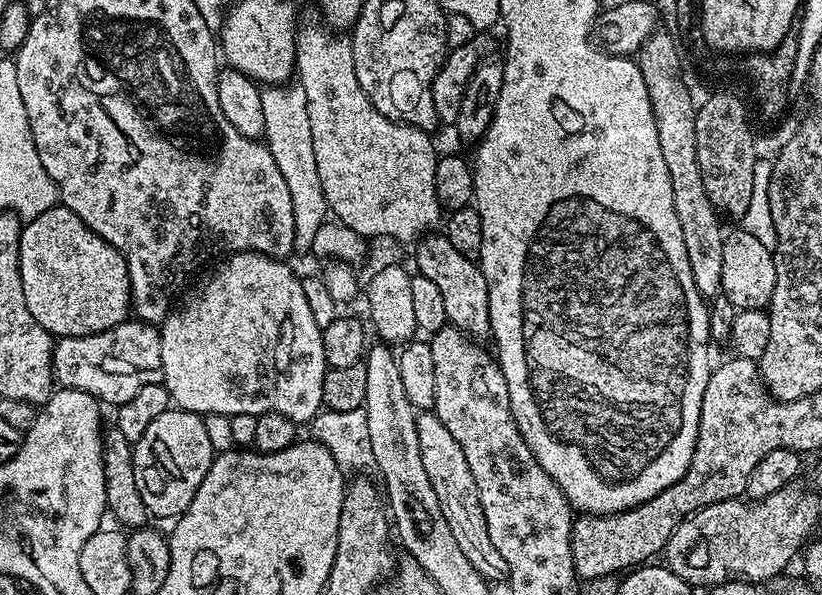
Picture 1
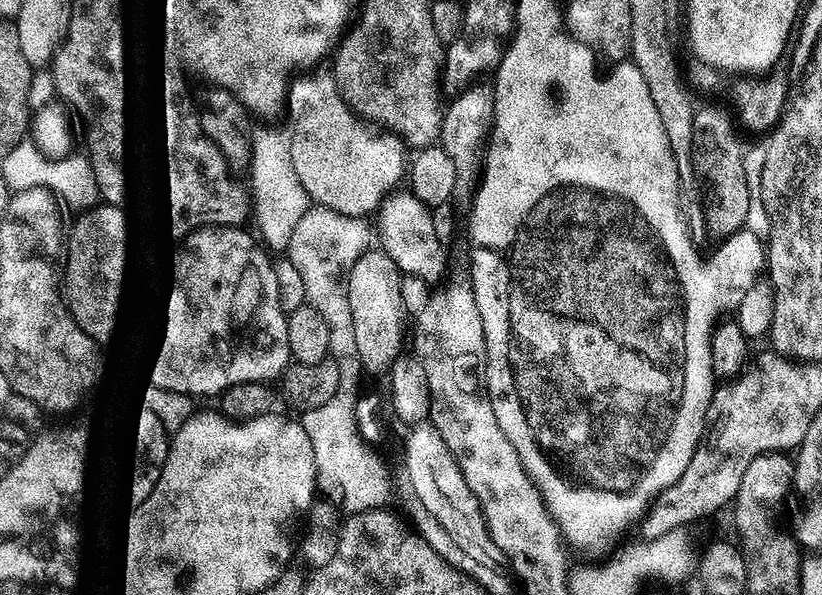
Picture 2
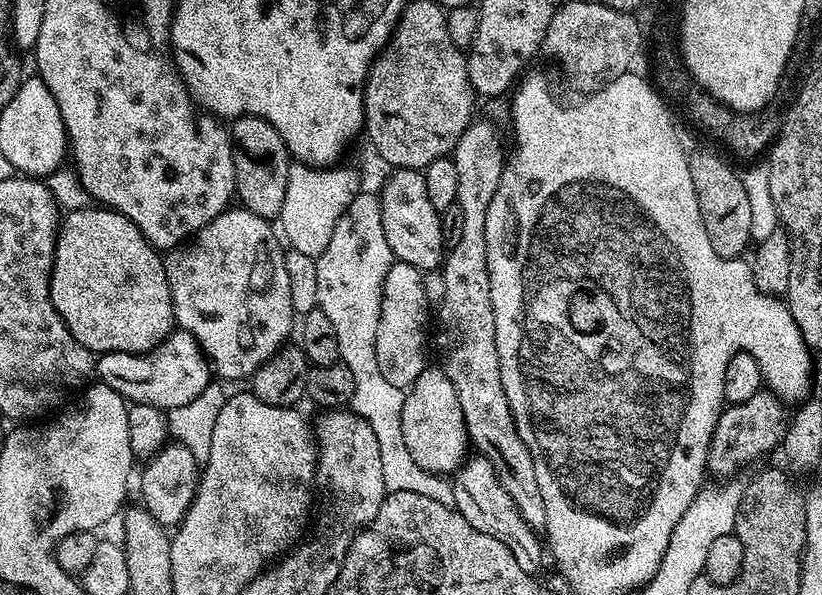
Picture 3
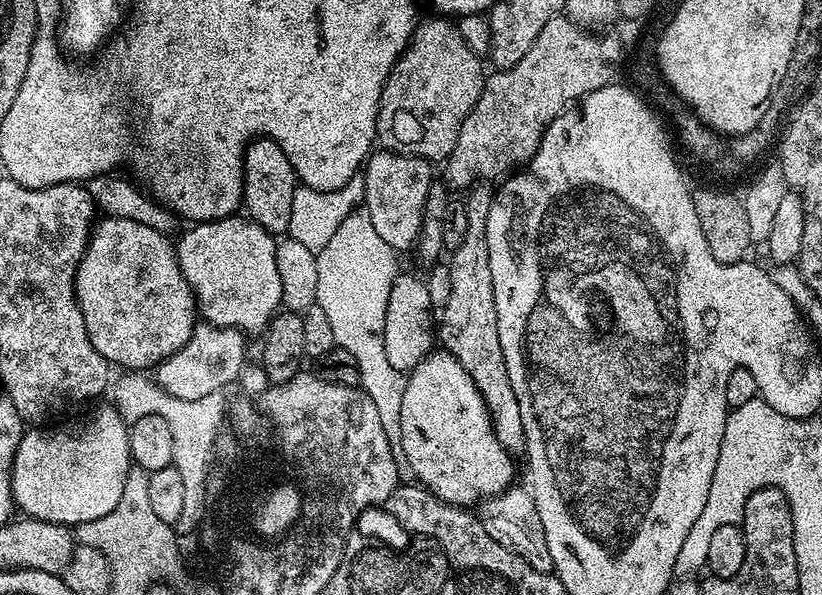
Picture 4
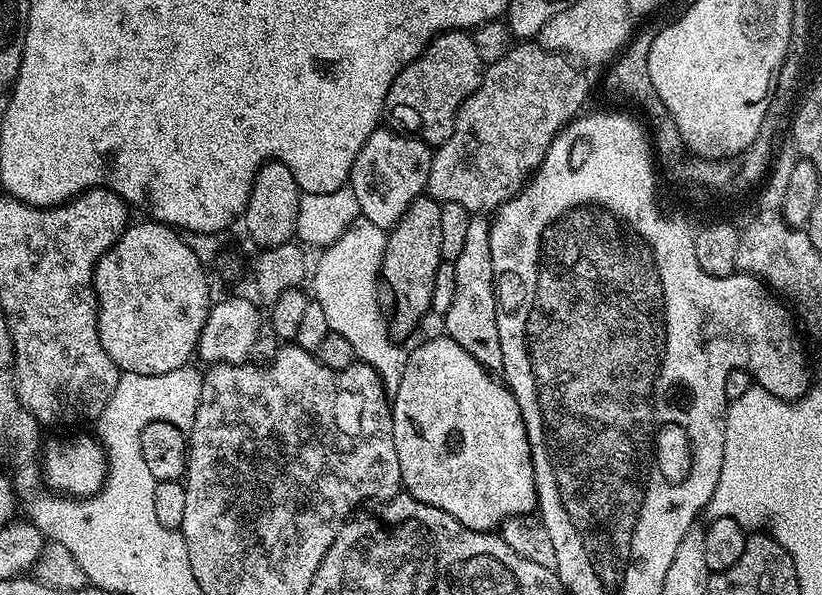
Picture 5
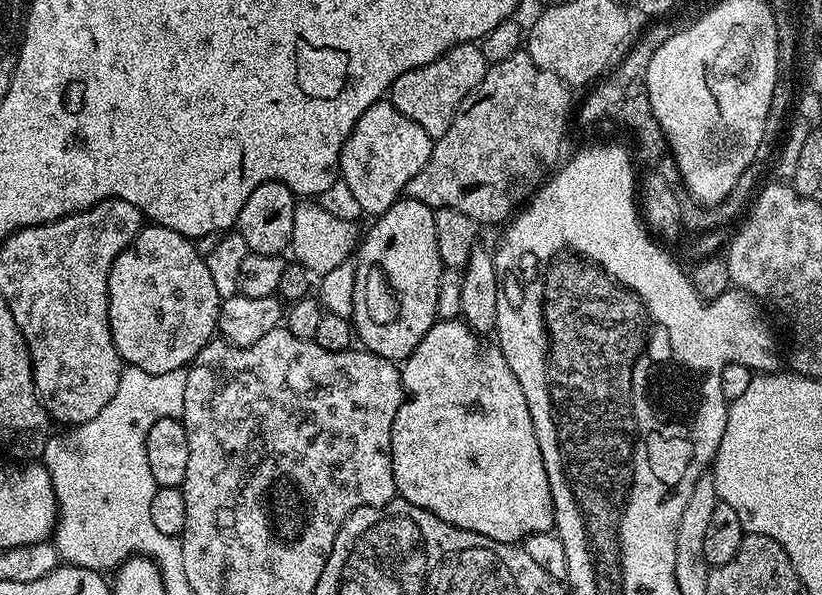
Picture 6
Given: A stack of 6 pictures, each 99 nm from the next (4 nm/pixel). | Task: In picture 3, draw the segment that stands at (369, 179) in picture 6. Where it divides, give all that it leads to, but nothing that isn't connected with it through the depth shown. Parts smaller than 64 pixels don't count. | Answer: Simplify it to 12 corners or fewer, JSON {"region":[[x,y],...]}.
{"region":[[397,168],[378,195],[393,257],[420,273],[446,255],[423,171]]}

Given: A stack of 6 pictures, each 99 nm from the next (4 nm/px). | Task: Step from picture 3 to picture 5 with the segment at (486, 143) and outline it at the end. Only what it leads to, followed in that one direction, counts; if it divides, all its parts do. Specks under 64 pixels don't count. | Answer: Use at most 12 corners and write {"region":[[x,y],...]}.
{"region":[[473,215],[454,261],[443,331],[503,373],[489,217]]}

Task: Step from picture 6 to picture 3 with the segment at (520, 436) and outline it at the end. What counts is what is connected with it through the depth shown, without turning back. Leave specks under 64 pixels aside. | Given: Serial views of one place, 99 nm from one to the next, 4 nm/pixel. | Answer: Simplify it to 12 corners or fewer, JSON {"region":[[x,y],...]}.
{"region":[[443,368],[407,389],[402,434],[424,471],[452,474],[470,441]]}

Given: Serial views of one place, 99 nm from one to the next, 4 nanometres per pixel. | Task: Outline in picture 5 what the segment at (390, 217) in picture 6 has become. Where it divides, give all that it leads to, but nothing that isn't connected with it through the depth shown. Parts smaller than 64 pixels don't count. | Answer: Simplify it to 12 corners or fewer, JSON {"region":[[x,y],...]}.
{"region":[[419,196],[388,232],[380,274],[390,332],[429,315],[440,201]]}

